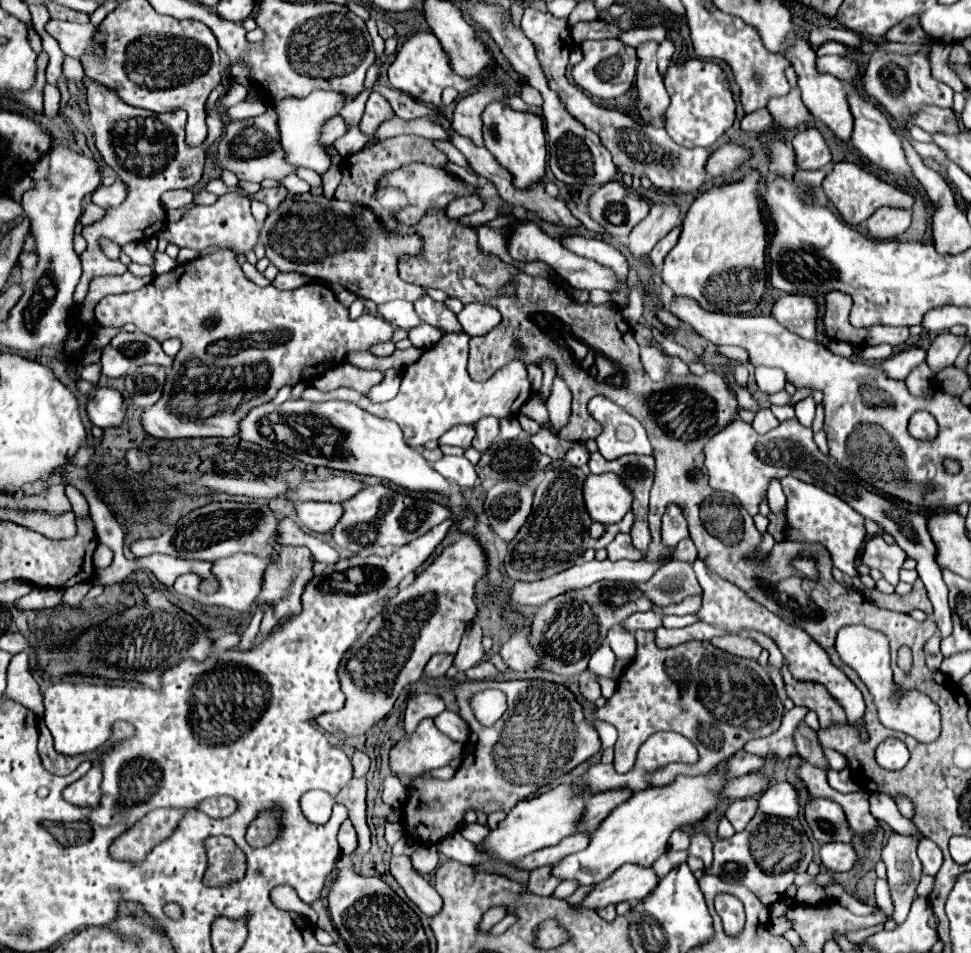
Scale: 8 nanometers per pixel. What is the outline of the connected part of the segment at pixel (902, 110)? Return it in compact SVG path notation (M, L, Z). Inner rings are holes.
M878 49L872 53L866 73L862 75L862 87L868 95L872 95L878 103L886 107L886 111L906 125L906 119L912 115L912 111L918 111L922 105L938 105L938 107L952 107L952 95L954 91L944 85L942 81L934 79L928 65L928 53L918 51L912 55L898 55L888 53L884 49Z

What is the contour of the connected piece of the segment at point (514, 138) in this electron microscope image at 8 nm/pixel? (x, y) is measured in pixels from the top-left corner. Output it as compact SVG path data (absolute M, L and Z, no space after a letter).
M492 101L486 105L482 113L484 121L484 147L496 157L496 161L512 173L514 185L524 189L542 179L546 167L546 139L544 139L544 123L536 113L516 111L500 101Z

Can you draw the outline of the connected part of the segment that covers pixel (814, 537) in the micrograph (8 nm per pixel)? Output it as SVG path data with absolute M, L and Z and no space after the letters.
M784 477L782 481L784 495L788 499L788 513L786 513L786 525L784 525L784 541L794 543L820 543L832 559L832 565L840 569L842 573L854 577L856 561L860 557L862 545L866 541L866 529L864 529L864 517L858 515L848 503L838 499L836 495L826 493L820 487L812 487L808 483L802 483L800 479Z

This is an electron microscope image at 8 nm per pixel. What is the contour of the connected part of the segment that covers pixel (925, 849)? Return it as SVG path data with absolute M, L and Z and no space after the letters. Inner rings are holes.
M920 835L920 847L918 847L918 855L920 855L920 861L924 865L924 873L926 875L936 875L943 864L943 853L936 843L932 843L928 837L922 837Z

